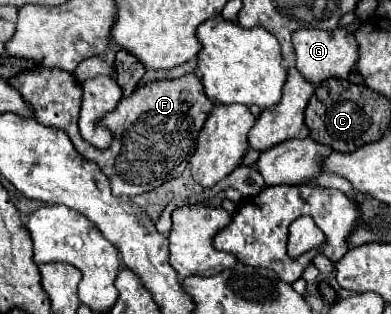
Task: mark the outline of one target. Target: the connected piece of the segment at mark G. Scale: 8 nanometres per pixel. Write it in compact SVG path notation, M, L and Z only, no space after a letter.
M344 27L322 31L322 29L298 29L292 33L292 43L296 51L296 69L314 85L338 77L348 79L350 71L358 63L358 43L352 33L348 33Z

